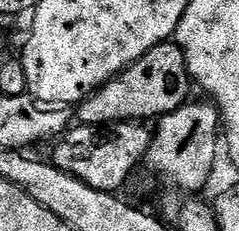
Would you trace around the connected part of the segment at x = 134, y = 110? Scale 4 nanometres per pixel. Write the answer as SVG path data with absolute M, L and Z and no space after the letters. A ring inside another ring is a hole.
M168 40L153 47L132 66L122 70L116 78L108 80L84 102L78 103L77 118L82 125L96 128L110 127L112 122L146 123L187 105L192 97L191 90L193 91L193 83L185 64L185 56L178 44Z

